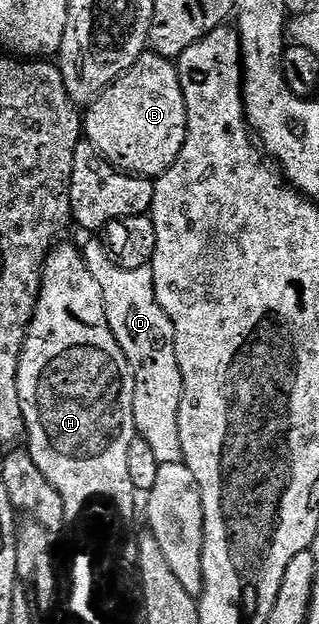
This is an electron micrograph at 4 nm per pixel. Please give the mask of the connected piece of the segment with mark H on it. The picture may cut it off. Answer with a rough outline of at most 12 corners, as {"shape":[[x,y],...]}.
{"shape":[[55,245],[20,356],[64,506],[130,502],[134,370],[81,249]]}

